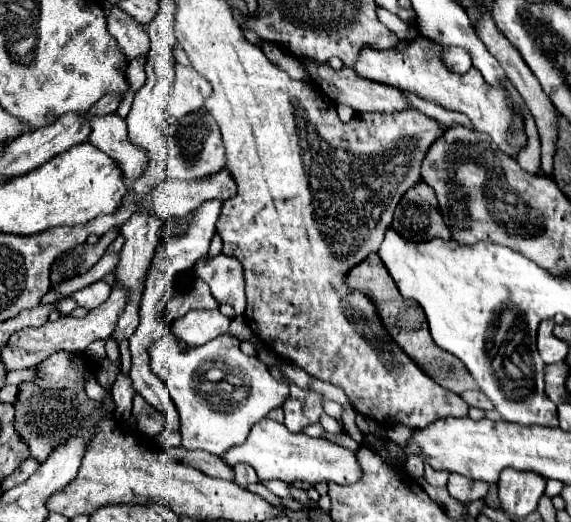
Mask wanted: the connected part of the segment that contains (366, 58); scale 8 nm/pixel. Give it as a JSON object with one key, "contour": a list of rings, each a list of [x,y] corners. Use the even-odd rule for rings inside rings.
{"contour":[[[418,38],[404,52],[394,48],[392,50],[366,48],[360,52],[356,68],[358,68],[358,74],[362,74],[364,78],[390,84],[398,90],[410,90],[422,96],[424,100],[430,100],[450,110],[458,110],[466,114],[474,130],[484,130],[492,138],[492,142],[508,156],[516,156],[528,142],[522,128],[522,120],[518,118],[514,106],[508,102],[506,94],[500,88],[490,86],[474,66],[462,76],[446,70],[446,66],[442,66],[442,46],[432,40],[424,38],[422,42],[422,38]],[[512,130],[516,130],[514,136],[510,136]]]}

